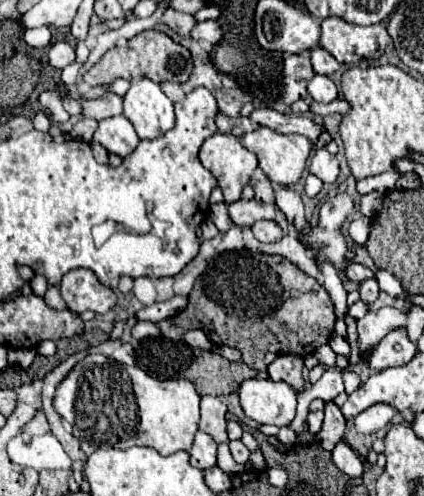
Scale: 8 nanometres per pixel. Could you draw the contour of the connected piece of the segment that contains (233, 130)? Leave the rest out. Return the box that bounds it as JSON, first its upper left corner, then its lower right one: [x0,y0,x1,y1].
[217,113,259,137]

